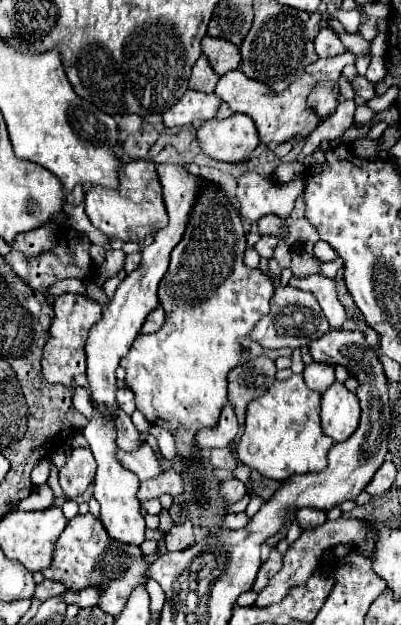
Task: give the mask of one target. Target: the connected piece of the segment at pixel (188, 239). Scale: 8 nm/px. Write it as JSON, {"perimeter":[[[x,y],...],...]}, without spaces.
{"perimeter":[[[210,183],[194,207],[190,215],[190,223],[182,241],[174,247],[170,267],[158,285],[160,307],[166,313],[166,321],[162,329],[156,333],[138,334],[126,357],[122,357],[120,365],[126,369],[126,387],[132,389],[136,409],[146,417],[148,423],[168,429],[176,441],[176,455],[182,461],[190,463],[190,477],[198,479],[200,475],[200,447],[194,441],[194,435],[208,427],[216,427],[220,411],[226,403],[226,373],[242,365],[248,355],[266,355],[276,359],[280,355],[290,357],[292,349],[268,351],[250,339],[250,331],[254,323],[270,311],[270,297],[274,293],[274,285],[268,277],[264,277],[258,269],[248,269],[242,263],[246,249],[246,235],[242,229],[242,219],[238,211],[232,207],[230,199],[218,189],[216,183]]]}

